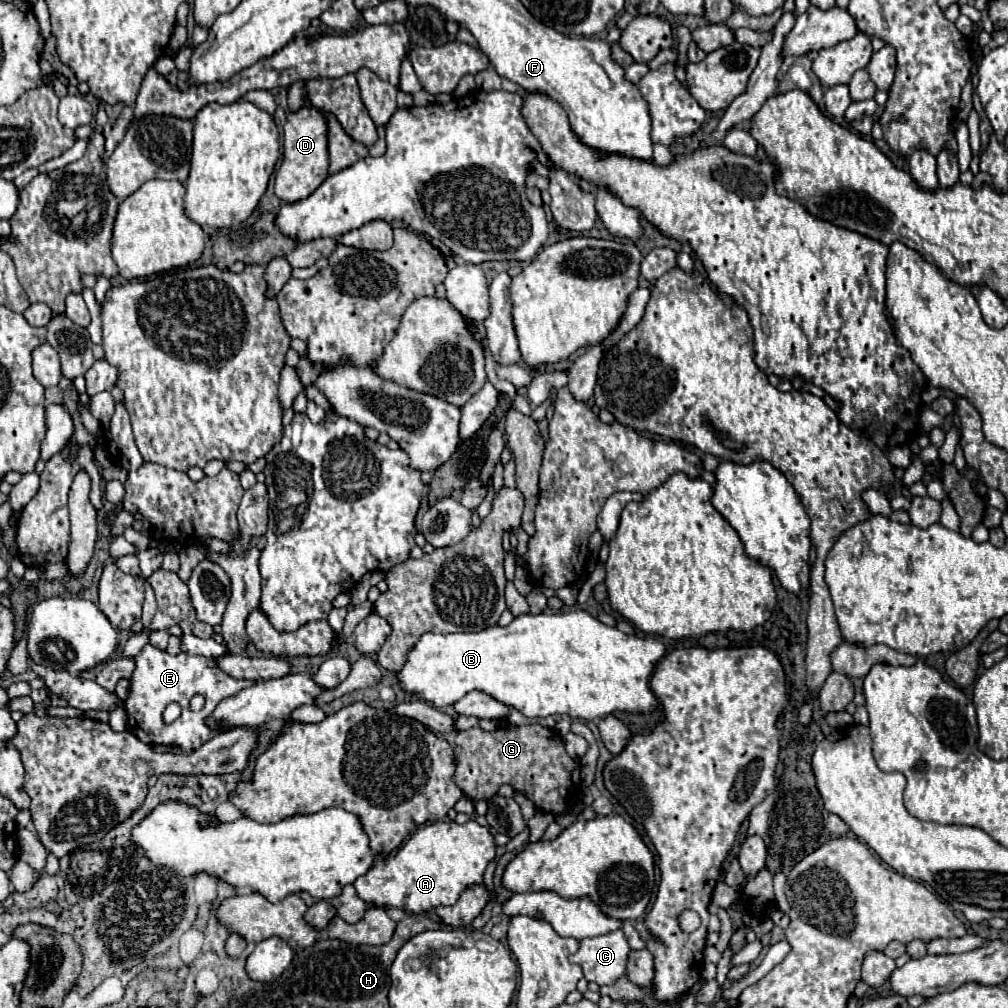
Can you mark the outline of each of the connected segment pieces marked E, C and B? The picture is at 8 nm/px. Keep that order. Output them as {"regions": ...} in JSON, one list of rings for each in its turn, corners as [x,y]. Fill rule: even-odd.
{"regions":[[[[147,644],[141,654],[135,656],[135,670],[131,676],[131,686],[129,686],[129,696],[125,700],[125,710],[127,710],[127,730],[135,734],[139,740],[145,744],[167,744],[167,746],[181,746],[185,752],[197,750],[203,746],[207,740],[213,738],[215,730],[211,730],[205,724],[205,718],[213,712],[213,708],[223,700],[239,690],[251,686],[251,680],[235,680],[227,676],[219,668],[211,668],[209,660],[205,656],[189,656],[189,654],[177,654],[169,656],[165,650],[159,650],[151,644]],[[195,694],[205,696],[205,706],[199,712],[189,710],[189,700]],[[169,702],[177,702],[181,706],[181,716],[165,724],[163,722],[163,710]]],[[[615,930],[579,940],[579,950],[571,956],[571,962],[583,968],[587,982],[597,982],[599,986],[613,984],[625,974],[629,950],[623,932]]],[[[573,610],[573,612],[541,612],[541,614],[519,614],[513,618],[511,624],[507,626],[491,626],[491,628],[483,628],[483,632],[459,632],[459,634],[433,634],[433,632],[425,632],[415,646],[411,648],[411,652],[407,652],[407,660],[403,664],[403,668],[397,672],[397,682],[399,688],[415,694],[417,698],[433,704],[435,708],[443,708],[443,706],[451,706],[457,700],[461,700],[467,692],[471,690],[481,690],[489,696],[493,696],[495,700],[499,700],[501,704],[507,704],[509,708],[519,710],[523,716],[553,716],[553,714],[567,714],[571,718],[579,718],[579,720],[595,720],[595,718],[603,718],[607,714],[613,714],[615,710],[621,712],[643,712],[649,714],[651,710],[655,710],[657,700],[649,688],[649,676],[657,664],[657,660],[665,654],[665,646],[657,640],[649,640],[649,638],[639,638],[639,636],[629,636],[623,634],[617,628],[605,626],[603,622],[599,622],[597,618],[593,618],[589,612],[585,610]]]]}

